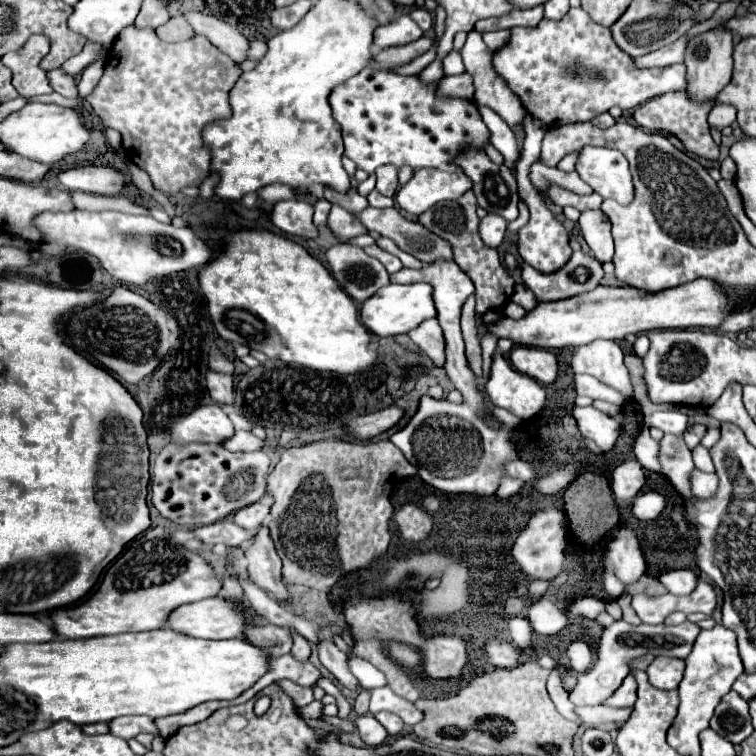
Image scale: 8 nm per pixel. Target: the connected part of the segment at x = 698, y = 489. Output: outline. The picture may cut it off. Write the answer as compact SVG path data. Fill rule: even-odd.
M698 468L692 470L690 488L692 488L692 494L696 498L710 498L716 492L716 486L718 486L716 474L706 474L706 472L698 470Z

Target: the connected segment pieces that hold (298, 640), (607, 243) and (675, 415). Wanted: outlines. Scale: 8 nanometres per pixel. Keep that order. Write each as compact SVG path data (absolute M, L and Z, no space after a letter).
M292 634L294 644L292 644L292 656L298 660L308 660L310 658L310 644L306 638L302 638L300 634Z
M588 210L582 212L580 216L580 232L586 240L586 244L590 246L592 254L600 260L600 262L610 262L614 256L614 240L610 234L610 220L606 218L606 214L602 210Z
M656 412L650 418L650 426L660 428L664 434L682 434L686 430L686 414L682 412Z

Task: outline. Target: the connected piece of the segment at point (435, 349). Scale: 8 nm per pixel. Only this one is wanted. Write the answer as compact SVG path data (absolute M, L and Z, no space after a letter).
M428 318L426 322L422 322L414 330L410 330L408 336L428 358L432 358L432 362L436 366L442 366L442 362L444 362L444 338L442 338L442 330L440 330L436 318Z

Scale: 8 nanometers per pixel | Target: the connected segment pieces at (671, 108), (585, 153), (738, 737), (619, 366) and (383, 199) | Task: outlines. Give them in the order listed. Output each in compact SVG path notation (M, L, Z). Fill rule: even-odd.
M668 92L668 94L662 94L660 98L652 98L646 104L638 106L634 110L634 120L644 130L668 132L668 134L676 136L690 156L698 156L704 160L718 160L718 146L714 144L714 140L710 136L708 122L706 122L706 116L714 108L714 104L716 102L710 102L710 100L708 102L692 102L686 92Z
M584 146L578 152L576 172L602 198L614 198L620 204L626 204L630 198L634 198L628 162L618 150Z
M730 690L716 706L714 716L710 720L710 728L732 744L744 742L754 732L748 714L748 702L744 702L738 692Z
M594 340L586 346L574 348L570 366L574 374L590 374L622 392L624 396L632 396L632 384L628 378L628 368L624 366L624 354L612 340Z
M372 190L372 192L370 192L368 202L370 202L370 206L374 206L374 208L390 208L390 206L394 206L394 200L388 198L388 196L382 196L378 190Z

